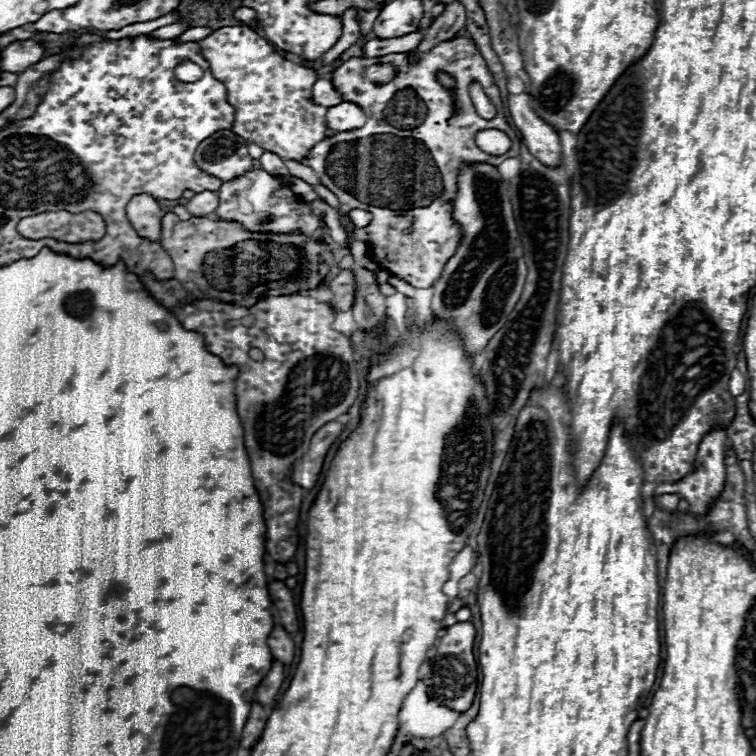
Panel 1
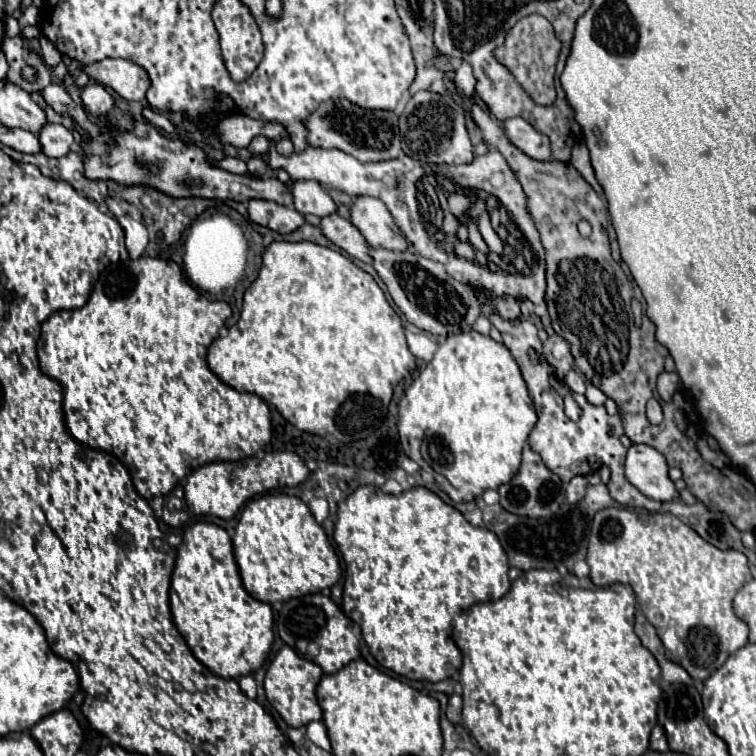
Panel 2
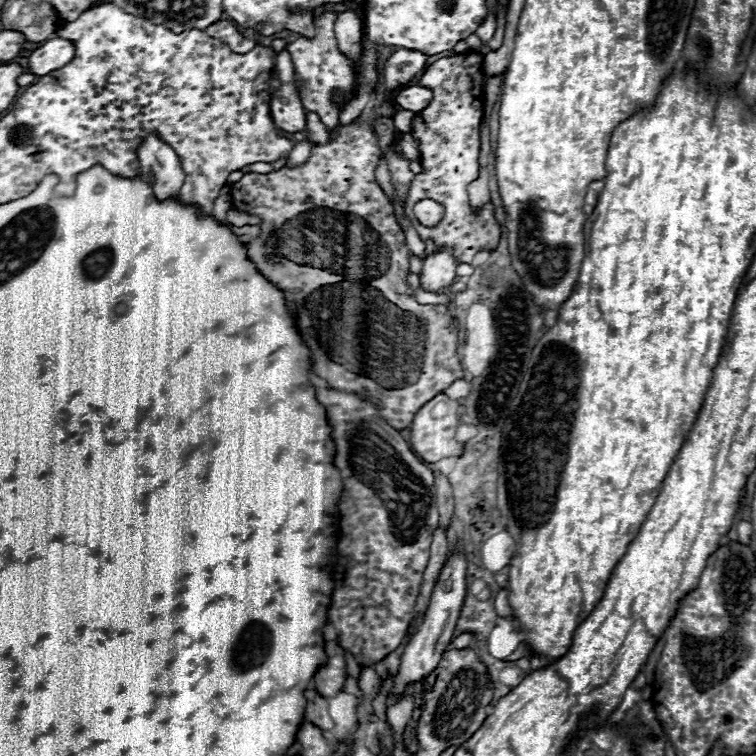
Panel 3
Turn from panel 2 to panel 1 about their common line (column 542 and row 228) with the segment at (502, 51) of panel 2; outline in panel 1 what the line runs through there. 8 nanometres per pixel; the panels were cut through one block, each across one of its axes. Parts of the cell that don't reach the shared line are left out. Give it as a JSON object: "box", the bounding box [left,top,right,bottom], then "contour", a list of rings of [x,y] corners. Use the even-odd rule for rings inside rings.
{"box":[16,210,106,244],"contour":[[[58,210],[22,218],[22,222],[18,222],[16,228],[24,238],[32,240],[56,238],[62,242],[76,244],[86,240],[100,240],[104,236],[106,222],[94,210],[86,210],[82,214],[70,214],[68,210]]]}

